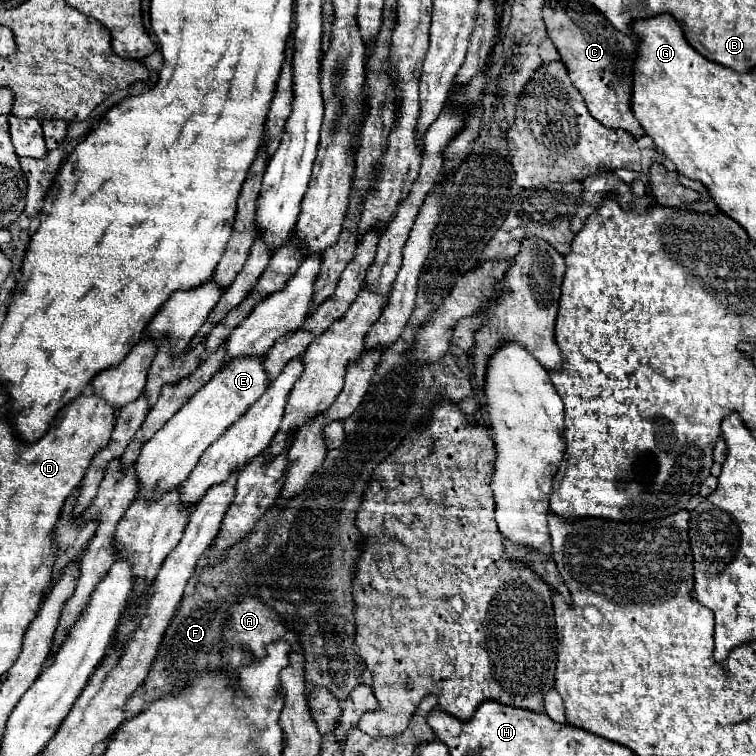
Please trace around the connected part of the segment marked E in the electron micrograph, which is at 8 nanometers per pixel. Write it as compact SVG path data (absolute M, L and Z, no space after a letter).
M239 356L229 360L203 388L199 388L179 412L155 432L155 436L143 444L135 462L139 476L139 492L163 492L183 484L189 472L209 444L213 444L225 428L229 428L239 416L259 398L269 386L269 376L263 366L265 356Z

